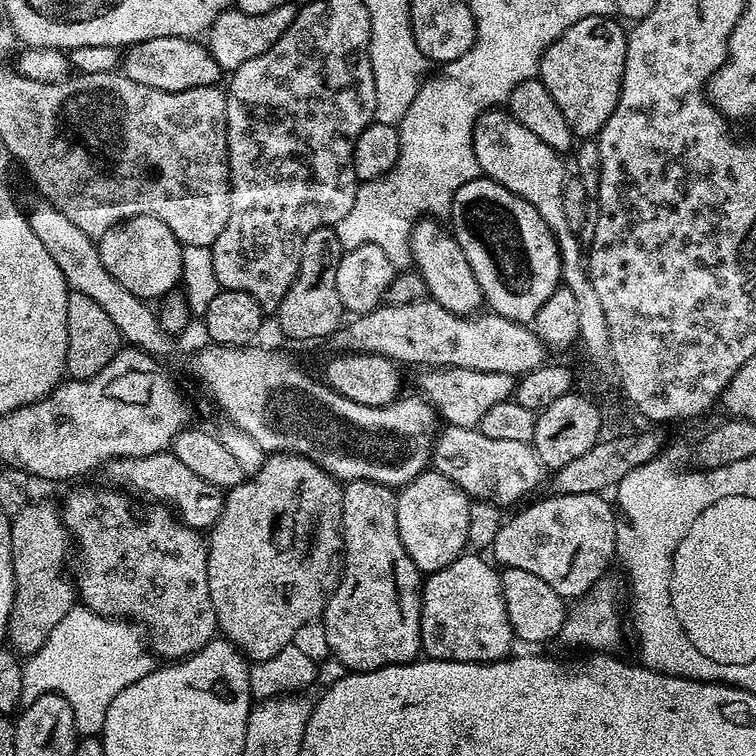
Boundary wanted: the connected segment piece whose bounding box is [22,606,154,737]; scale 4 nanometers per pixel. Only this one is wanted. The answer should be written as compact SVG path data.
M73 606L66 618L50 630L50 638L46 638L42 650L23 661L22 701L29 704L42 694L56 692L70 702L77 733L81 737L100 736L110 702L114 702L126 686L152 672L154 660L151 655L144 656L144 648L146 652L145 637L135 623Z

